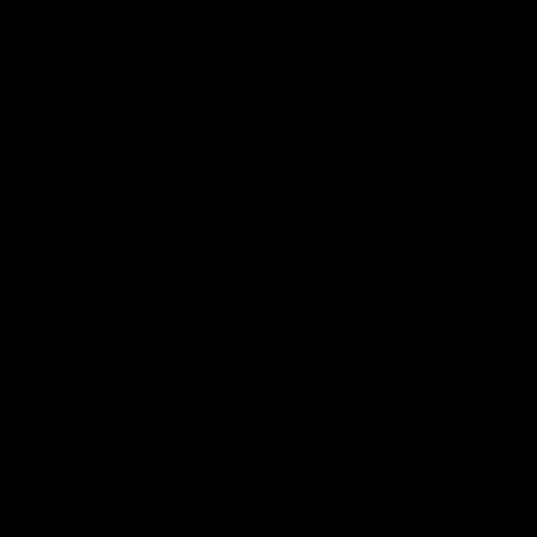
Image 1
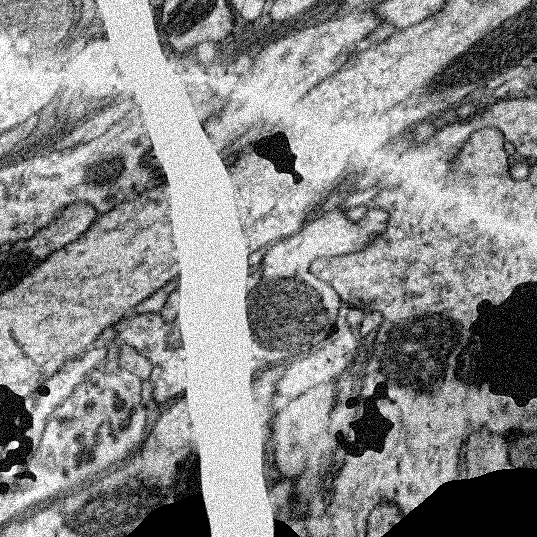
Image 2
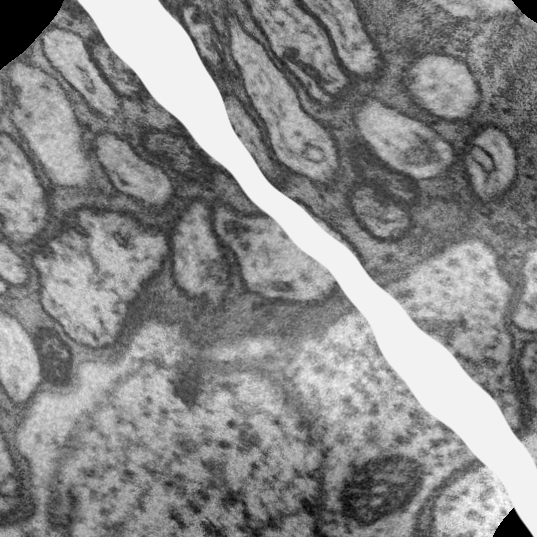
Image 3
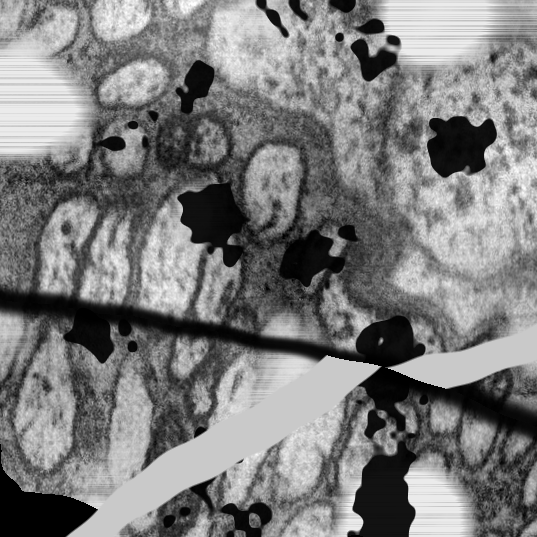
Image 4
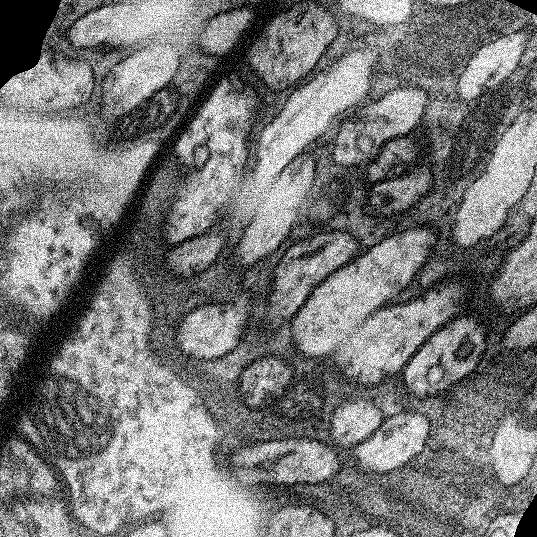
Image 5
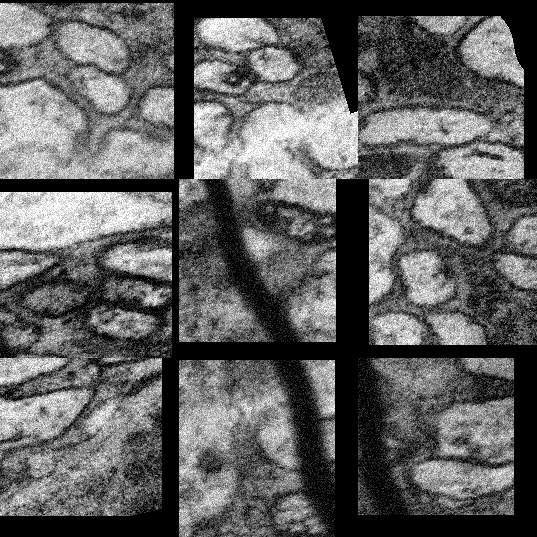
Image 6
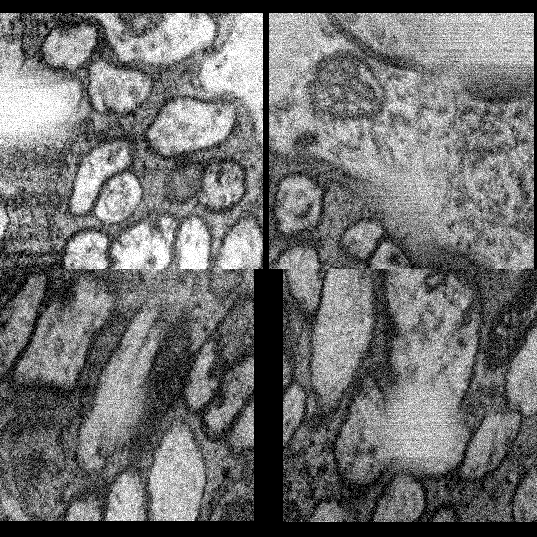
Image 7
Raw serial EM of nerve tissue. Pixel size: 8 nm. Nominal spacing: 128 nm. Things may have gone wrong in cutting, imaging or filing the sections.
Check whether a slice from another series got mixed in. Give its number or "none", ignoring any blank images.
2

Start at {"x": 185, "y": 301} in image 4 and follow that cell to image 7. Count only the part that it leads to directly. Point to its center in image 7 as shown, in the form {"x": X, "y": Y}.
{"x": 193, "y": 243}

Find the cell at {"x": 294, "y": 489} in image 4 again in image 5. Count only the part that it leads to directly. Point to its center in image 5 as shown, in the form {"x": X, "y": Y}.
{"x": 308, "y": 111}

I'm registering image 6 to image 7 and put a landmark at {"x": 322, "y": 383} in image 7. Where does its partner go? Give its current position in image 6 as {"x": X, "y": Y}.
{"x": 70, "y": 221}

